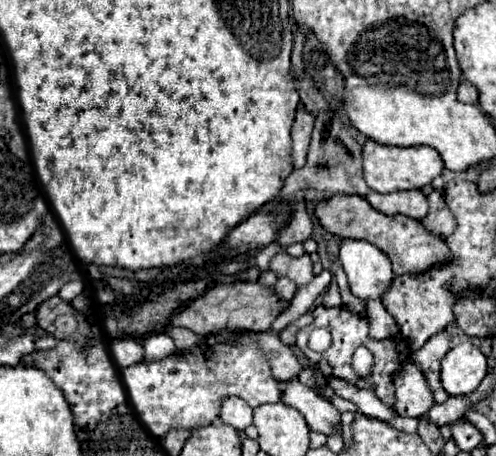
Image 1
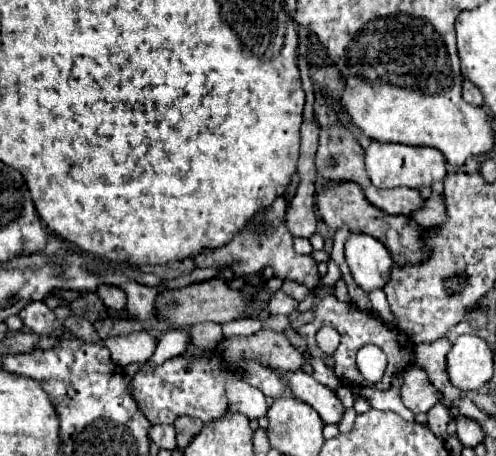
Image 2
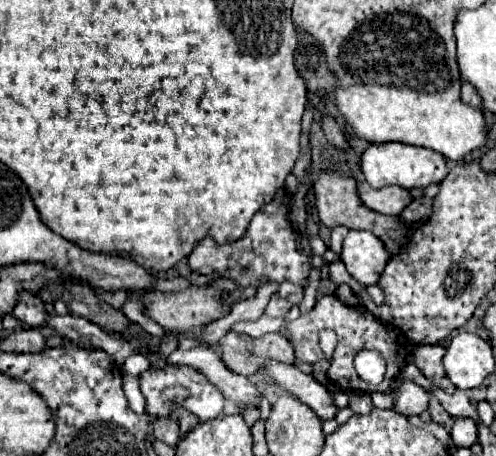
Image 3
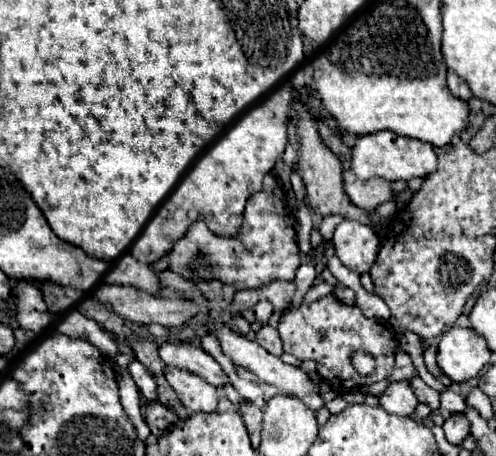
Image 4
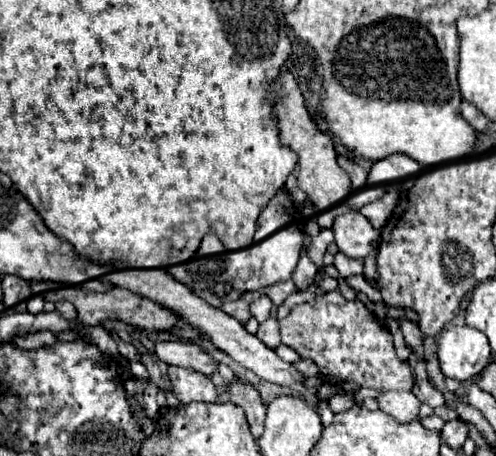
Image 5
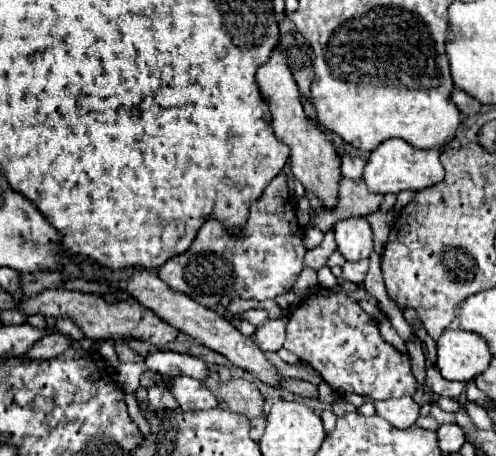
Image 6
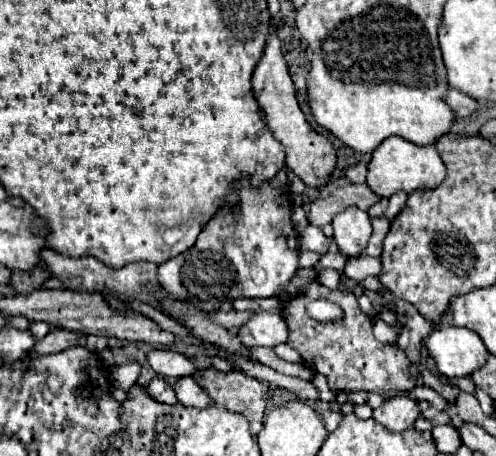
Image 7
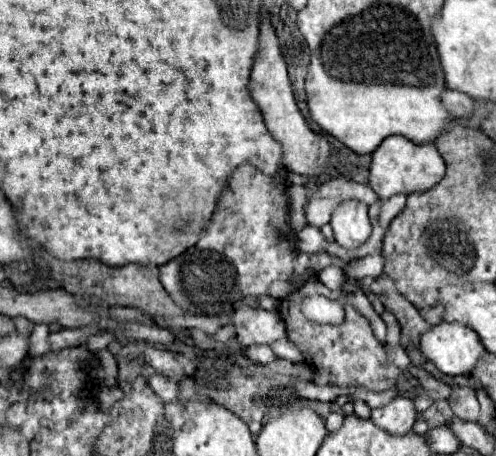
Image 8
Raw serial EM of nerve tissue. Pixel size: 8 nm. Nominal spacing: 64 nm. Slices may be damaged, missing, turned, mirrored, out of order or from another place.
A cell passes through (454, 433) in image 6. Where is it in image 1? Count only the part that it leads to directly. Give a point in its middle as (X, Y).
(466, 435)

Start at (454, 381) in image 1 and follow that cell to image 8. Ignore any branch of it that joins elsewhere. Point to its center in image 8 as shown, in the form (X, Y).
(454, 348)

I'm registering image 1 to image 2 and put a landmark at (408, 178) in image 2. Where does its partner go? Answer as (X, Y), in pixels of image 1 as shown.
(403, 180)

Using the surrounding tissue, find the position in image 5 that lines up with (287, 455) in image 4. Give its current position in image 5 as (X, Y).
(290, 454)

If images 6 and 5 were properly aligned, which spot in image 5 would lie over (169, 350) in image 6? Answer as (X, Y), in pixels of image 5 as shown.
(166, 340)

